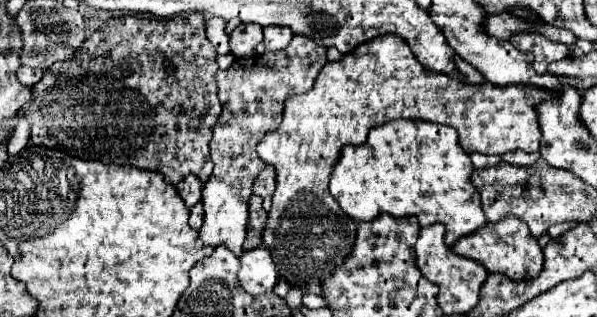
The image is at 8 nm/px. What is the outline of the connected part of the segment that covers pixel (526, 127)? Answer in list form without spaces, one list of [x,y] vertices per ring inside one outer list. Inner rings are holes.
[[[383,35],[383,37],[377,37],[373,39],[371,43],[365,43],[361,47],[357,47],[353,53],[345,55],[341,61],[327,61],[321,69],[321,73],[317,75],[317,81],[313,85],[311,91],[307,93],[301,93],[301,95],[291,95],[287,101],[285,101],[285,113],[283,113],[283,121],[279,125],[277,131],[271,131],[263,137],[263,141],[257,145],[257,153],[259,157],[267,163],[267,165],[273,165],[275,167],[275,181],[277,181],[277,189],[275,189],[275,195],[273,195],[273,207],[269,211],[269,221],[267,221],[267,227],[263,231],[263,245],[271,251],[273,255],[273,263],[279,271],[279,277],[285,279],[289,283],[289,287],[299,287],[301,293],[315,293],[319,297],[323,297],[323,279],[329,277],[337,265],[343,263],[343,259],[347,259],[351,255],[351,247],[355,243],[355,237],[357,237],[357,221],[349,219],[341,207],[337,205],[337,201],[331,197],[329,193],[329,179],[331,179],[331,171],[339,159],[339,153],[341,153],[341,147],[345,145],[361,145],[365,143],[367,139],[367,133],[371,131],[371,127],[379,127],[387,121],[393,121],[393,119],[417,119],[417,121],[431,121],[431,123],[439,123],[439,125],[447,125],[447,127],[453,127],[457,133],[459,133],[459,141],[461,141],[461,147],[471,155],[471,153],[483,153],[483,155],[503,155],[503,153],[509,153],[509,151],[525,151],[525,153],[533,153],[537,151],[539,147],[539,139],[541,139],[541,129],[539,129],[539,123],[537,123],[537,113],[535,113],[535,105],[549,99],[549,91],[541,91],[537,87],[531,87],[531,89],[511,89],[511,85],[505,85],[505,87],[495,87],[491,85],[489,81],[483,83],[481,87],[475,87],[471,83],[463,83],[463,81],[455,81],[443,73],[435,73],[427,67],[423,67],[415,55],[411,53],[411,49],[405,45],[405,41],[397,35]]]

